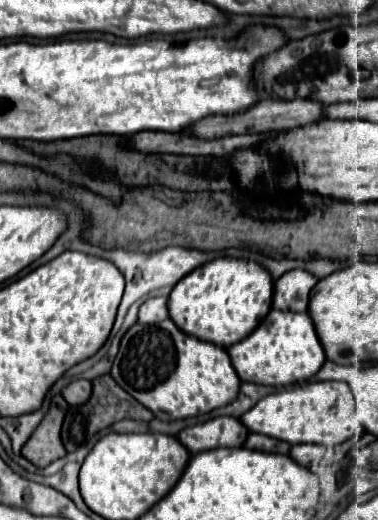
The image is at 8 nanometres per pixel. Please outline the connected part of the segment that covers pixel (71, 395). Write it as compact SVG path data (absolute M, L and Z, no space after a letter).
M73 380L73 382L69 382L69 384L63 388L61 396L63 396L69 404L73 404L73 406L85 404L85 402L89 400L89 396L91 396L91 382L89 382L89 380Z

